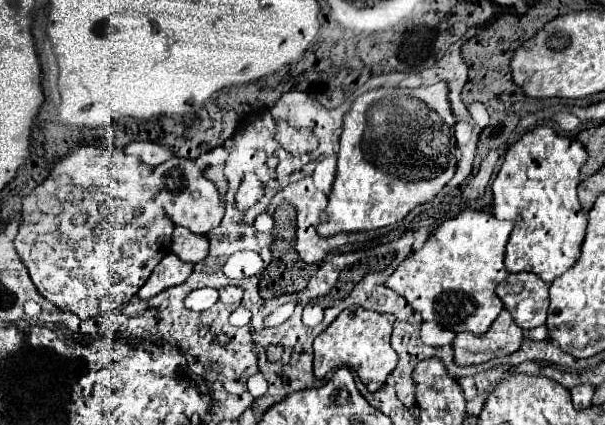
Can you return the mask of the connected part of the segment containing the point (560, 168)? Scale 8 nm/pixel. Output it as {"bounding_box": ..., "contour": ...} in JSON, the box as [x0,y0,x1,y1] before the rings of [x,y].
{"bounding_box":[493,127,587,283],"contour":[[[537,127],[525,133],[505,155],[501,171],[493,181],[493,215],[513,221],[505,253],[509,273],[529,271],[545,283],[553,283],[581,255],[587,215],[577,201],[579,169],[587,151],[577,139],[561,137],[551,127]]]}

